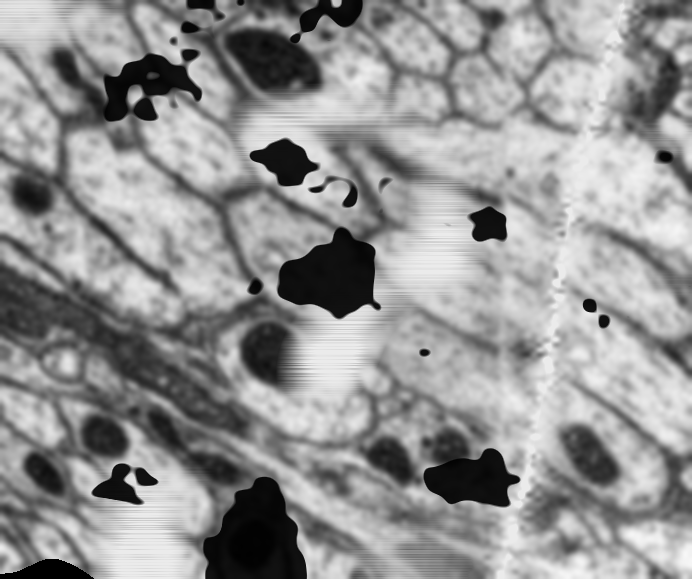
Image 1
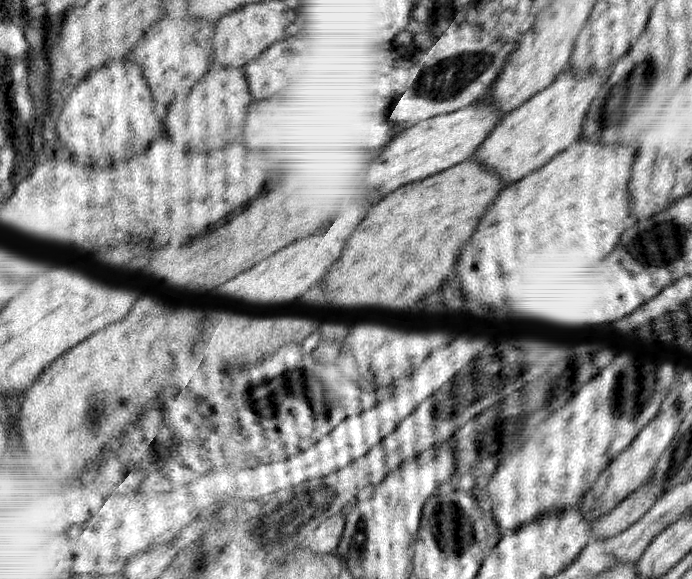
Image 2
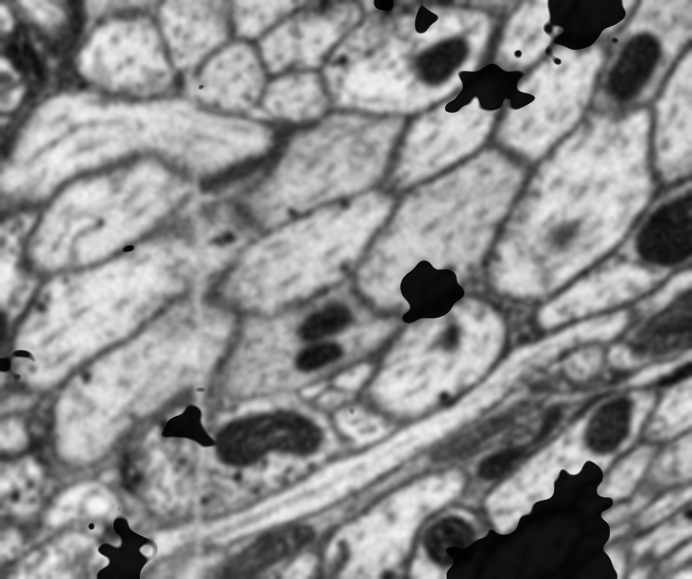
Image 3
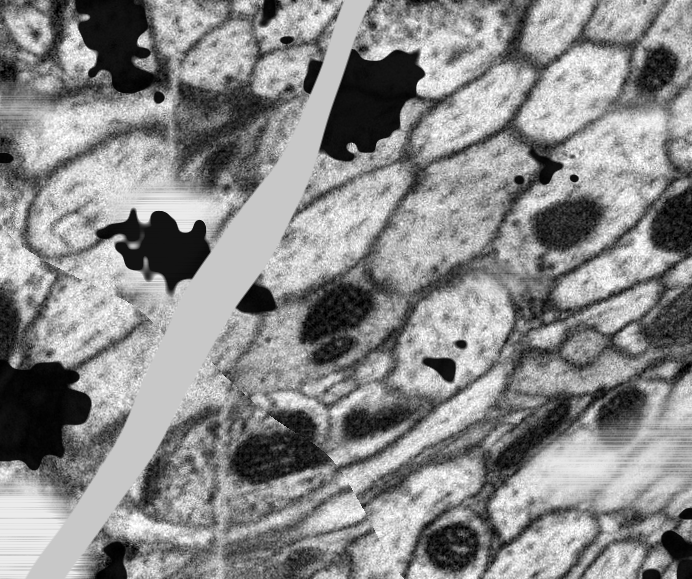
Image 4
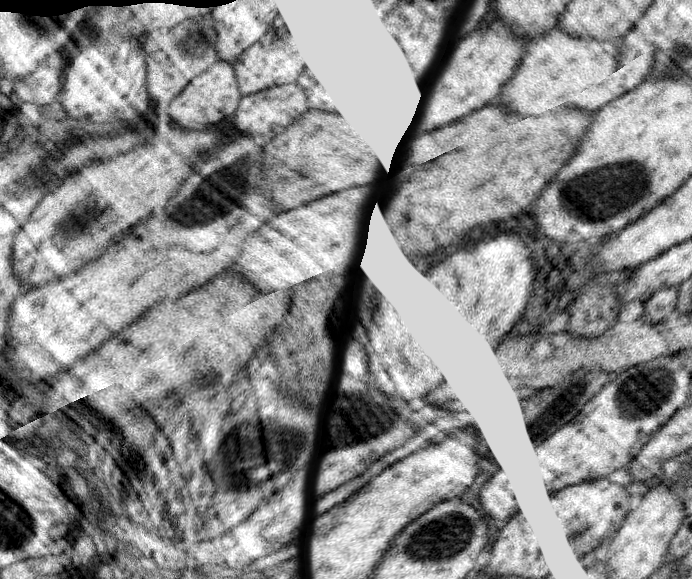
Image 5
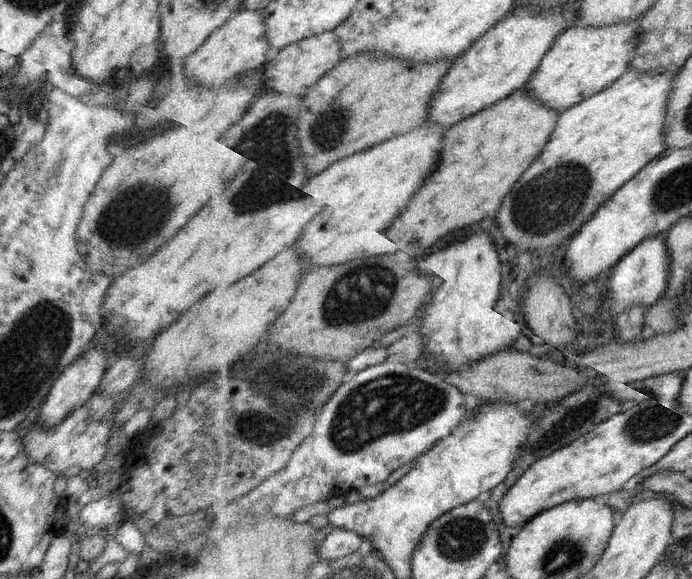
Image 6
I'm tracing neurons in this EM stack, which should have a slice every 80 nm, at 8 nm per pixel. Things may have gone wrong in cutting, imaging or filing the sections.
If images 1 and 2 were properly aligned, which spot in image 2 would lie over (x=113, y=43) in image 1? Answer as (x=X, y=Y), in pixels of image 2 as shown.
(x=601, y=38)

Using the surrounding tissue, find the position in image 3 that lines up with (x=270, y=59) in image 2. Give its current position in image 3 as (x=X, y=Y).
(x=275, y=37)

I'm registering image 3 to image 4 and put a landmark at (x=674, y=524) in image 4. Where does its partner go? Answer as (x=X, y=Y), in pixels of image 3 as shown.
(x=667, y=516)

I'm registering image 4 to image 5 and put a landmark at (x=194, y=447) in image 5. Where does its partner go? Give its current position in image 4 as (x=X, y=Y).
(x=212, y=452)

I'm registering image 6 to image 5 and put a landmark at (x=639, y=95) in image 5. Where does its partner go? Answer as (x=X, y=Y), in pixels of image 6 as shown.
(x=598, y=104)

